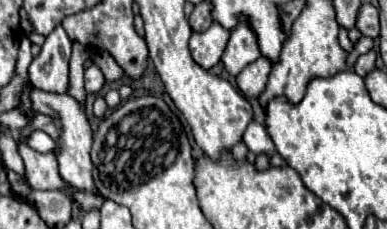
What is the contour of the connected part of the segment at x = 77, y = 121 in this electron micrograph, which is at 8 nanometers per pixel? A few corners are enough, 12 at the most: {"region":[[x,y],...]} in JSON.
{"region":[[31,86],[31,112],[61,128],[59,176],[97,190],[93,134],[79,102]]}

